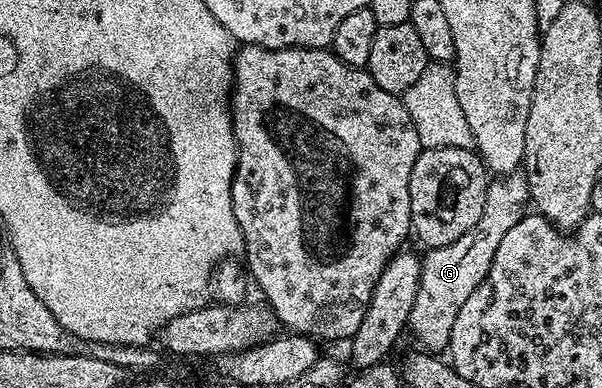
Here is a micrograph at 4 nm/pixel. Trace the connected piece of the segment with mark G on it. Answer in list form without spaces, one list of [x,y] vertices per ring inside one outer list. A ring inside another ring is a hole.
[[[514,173],[494,178],[487,189],[487,201],[483,201],[483,217],[459,237],[459,241],[451,241],[451,245],[434,247],[424,252],[421,260],[421,276],[419,277],[419,293],[415,293],[415,305],[411,305],[408,330],[418,339],[420,346],[429,353],[441,353],[448,348],[451,328],[455,325],[455,317],[459,317],[459,309],[467,302],[467,297],[479,289],[479,285],[487,277],[491,269],[491,261],[495,261],[495,253],[503,241],[503,236],[510,231],[527,214],[530,206],[529,186],[524,174]]]

